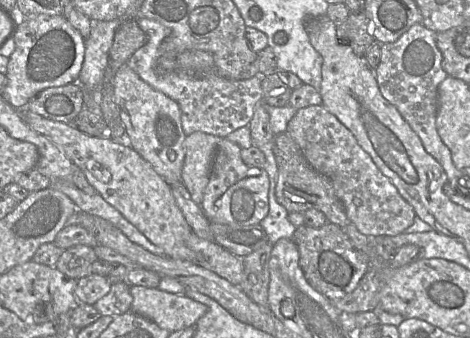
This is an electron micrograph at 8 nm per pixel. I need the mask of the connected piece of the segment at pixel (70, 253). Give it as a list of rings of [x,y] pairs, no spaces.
[[[76,245],[63,250],[56,268],[69,278],[78,280],[91,273],[92,264],[97,260],[94,248]]]

